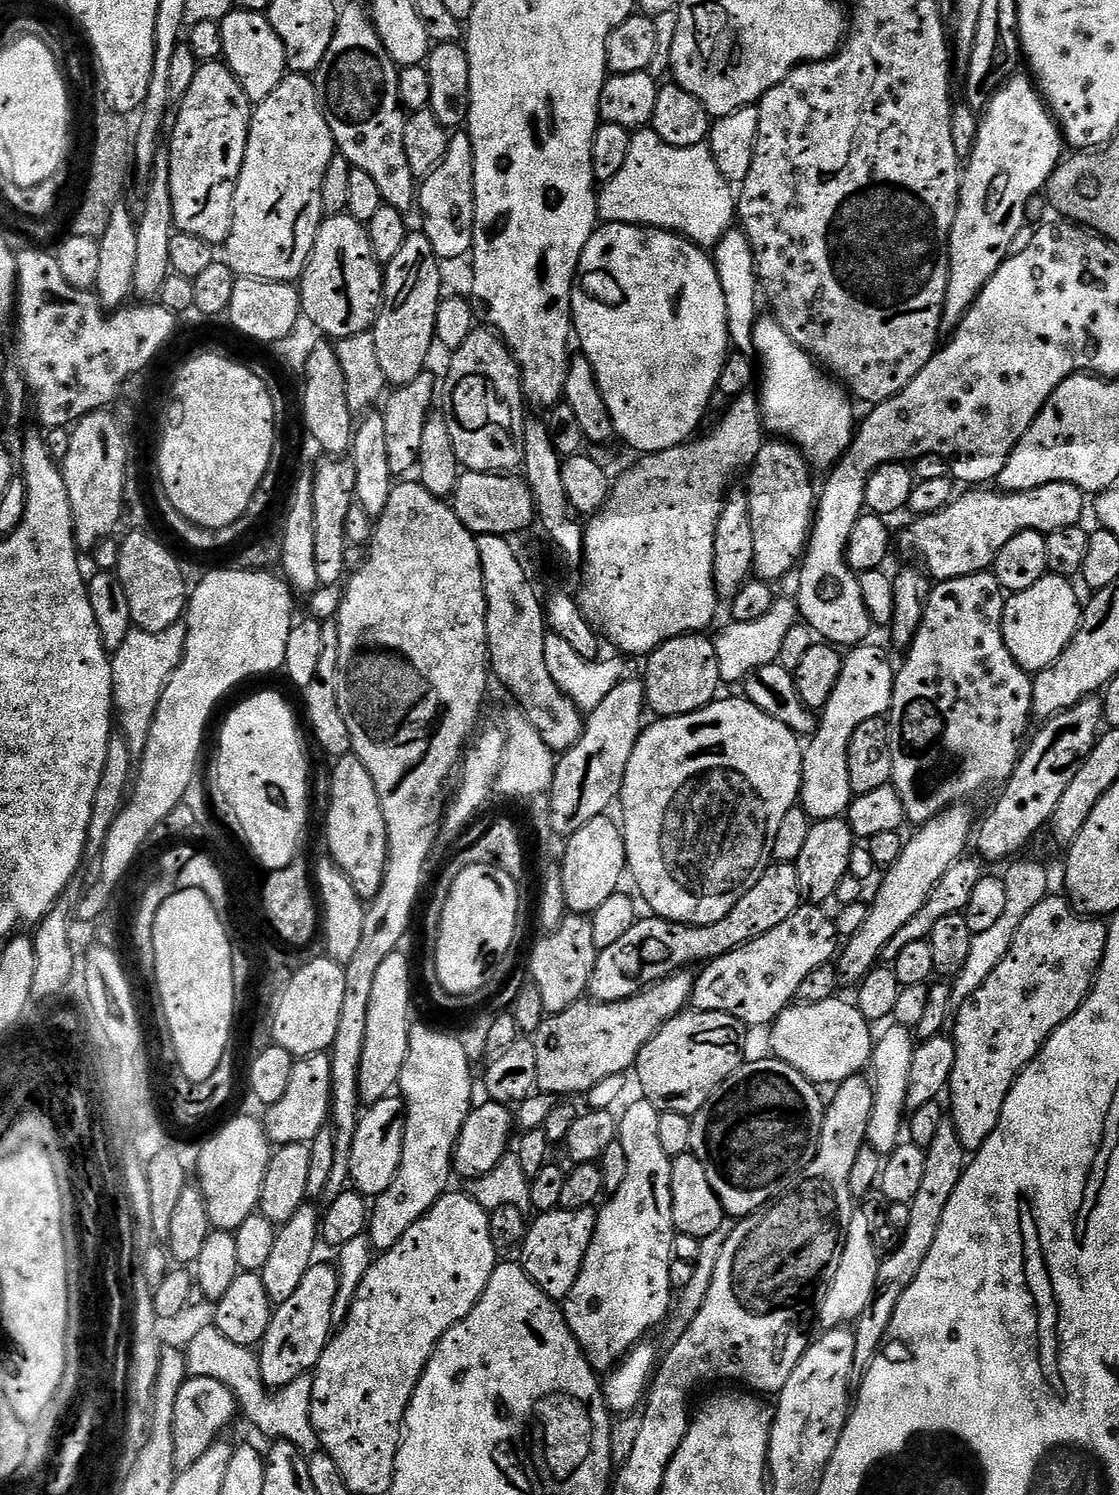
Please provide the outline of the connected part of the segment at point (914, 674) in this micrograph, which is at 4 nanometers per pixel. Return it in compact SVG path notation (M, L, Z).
M991 571L975 572L962 578L939 581L931 589L925 602L921 625L914 634L913 642L903 653L904 661L895 669L896 681L892 691L892 707L886 713L888 741L890 742L890 758L892 759L891 787L895 788L898 798L904 807L904 814L909 825L919 826L953 806L963 805L964 800L979 794L983 788L991 784L1003 785L1012 777L1012 771L1020 761L1022 745L1025 743L1024 731L1028 728L1028 720L1032 716L1032 682L1033 677L1024 671L1010 654L1004 641L1004 602L1006 593L998 578Z

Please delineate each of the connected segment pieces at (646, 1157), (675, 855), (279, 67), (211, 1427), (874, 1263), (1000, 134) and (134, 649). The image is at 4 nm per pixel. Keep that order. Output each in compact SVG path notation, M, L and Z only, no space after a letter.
M636 1098L636 1101L625 1110L624 1113L619 1113L618 1116L618 1139L622 1150L626 1150L626 1178L622 1181L622 1186L614 1193L607 1197L609 1199L604 1204L604 1209L601 1207L596 1213L596 1229L594 1230L594 1238L590 1242L590 1250L586 1250L586 1258L582 1262L582 1270L578 1274L578 1282L574 1282L574 1286L570 1290L570 1294L564 1301L562 1301L562 1311L566 1322L570 1325L579 1326L573 1327L572 1333L574 1338L582 1346L587 1345L588 1336L596 1336L600 1332L600 1316L596 1312L588 1312L588 1300L596 1299L598 1303L604 1304L608 1300L608 1292L612 1292L616 1288L616 1349L613 1352L591 1352L587 1353L588 1363L592 1365L597 1373L607 1374L620 1363L621 1360L627 1356L628 1351L636 1347L645 1339L644 1336L652 1327L663 1325L664 1321L668 1319L669 1311L674 1303L674 1288L672 1292L672 1236L674 1237L674 1229L672 1227L672 1195L670 1194L670 1170L672 1169L673 1157L666 1154L666 1150L662 1150L662 1141L658 1138L658 1118L661 1112L643 1098Z
M716 698L694 713L653 719L653 724L649 723L641 731L638 742L634 746L634 754L630 754L630 762L626 766L624 785L620 787L618 797L618 809L620 808L621 814L624 815L622 831L628 859L626 868L630 876L636 879L636 888L640 891L641 898L656 911L653 913L659 919L668 920L672 924L686 924L697 928L726 918L726 914L734 910L738 901L764 877L764 871L772 860L774 834L778 834L778 826L782 823L782 818L786 818L791 808L797 807L800 799L800 783L804 769L804 748L801 737L791 732L782 722L778 722L778 718L770 718L770 714L758 710L758 706L751 704L747 698L739 699Z
M234 10L225 20L219 21L219 25L222 30L223 63L227 64L234 78L238 78L249 100L259 102L274 94L288 72L288 63L282 38L274 34L274 26L270 26L267 15L264 12Z
M201 1376L185 1380L182 1390L178 1390L178 1402L174 1402L172 1437L177 1469L186 1469L194 1465L213 1443L225 1435L223 1432L235 1416L238 1416L236 1396L229 1388L222 1386L222 1382Z
M860 1210L853 1211L842 1236L840 1261L827 1281L826 1291L818 1304L818 1324L821 1329L851 1325L866 1310L870 1294L874 1294L874 1282L878 1278L881 1257L876 1256L876 1244L872 1241L872 1224Z
M1013 75L1011 80L994 94L994 98L983 109L980 116L978 138L974 142L974 150L966 162L960 181L960 201L956 207L954 226L950 230L948 243L948 285L946 286L946 302L944 316L940 327L945 333L955 332L962 318L974 306L974 302L982 294L986 282L994 278L994 274L1009 259L1012 252L1014 234L1026 227L1024 211L1028 208L1028 199L1036 191L1043 189L1048 183L1050 174L1062 159L1062 133L1055 116L1048 110L1040 95L1037 85L1027 75Z
M184 622L166 626L166 630L161 632L147 632L133 627L126 634L126 642L122 642L122 646L111 653L114 716L118 721L119 735L124 736L130 746L133 761L138 762L146 750L150 726L154 722L162 690L184 657L187 633L188 626Z

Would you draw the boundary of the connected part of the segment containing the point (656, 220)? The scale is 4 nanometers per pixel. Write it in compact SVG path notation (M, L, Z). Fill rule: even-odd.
M636 130L622 170L599 189L596 210L599 219L609 224L638 224L679 232L699 248L712 250L738 216L738 200L732 188L718 170L707 143L670 146L656 132Z

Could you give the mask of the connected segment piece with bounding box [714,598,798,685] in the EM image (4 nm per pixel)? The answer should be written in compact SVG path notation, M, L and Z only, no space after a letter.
M792 598L773 599L772 605L750 622L728 622L721 630L720 637L715 637L714 640L721 681L725 685L739 685L751 672L758 670L758 666L777 663L786 633L797 622L798 609L795 599Z

